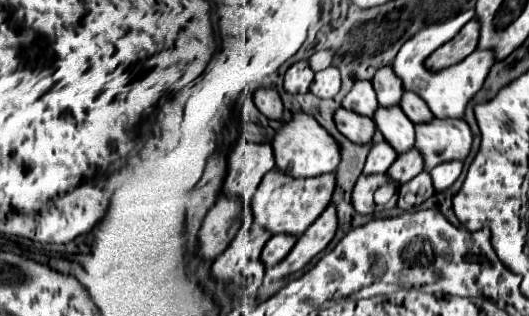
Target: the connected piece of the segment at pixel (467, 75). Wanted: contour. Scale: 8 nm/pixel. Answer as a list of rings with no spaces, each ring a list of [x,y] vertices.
[[[457,16],[447,20],[447,22],[425,26],[423,30],[419,30],[419,34],[409,38],[401,46],[397,58],[393,60],[393,70],[403,80],[403,88],[417,92],[427,102],[427,106],[431,108],[431,112],[437,118],[461,118],[463,112],[465,112],[467,102],[481,90],[491,66],[495,64],[495,56],[481,56],[481,70],[439,70],[439,72],[427,70],[425,68],[427,56],[431,52],[435,52],[439,46],[443,46],[449,38],[453,38],[457,28],[459,28],[457,26]]]

